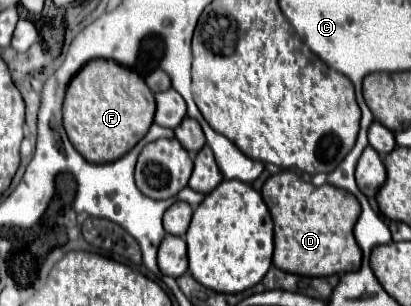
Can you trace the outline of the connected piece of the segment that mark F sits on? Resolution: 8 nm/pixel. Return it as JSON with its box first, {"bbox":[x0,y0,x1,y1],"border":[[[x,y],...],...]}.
{"bbox":[64,59,156,163],"border":[[[94,59],[70,81],[64,99],[64,129],[76,151],[90,163],[110,163],[126,155],[154,123],[156,101],[146,81],[132,69]]]}

